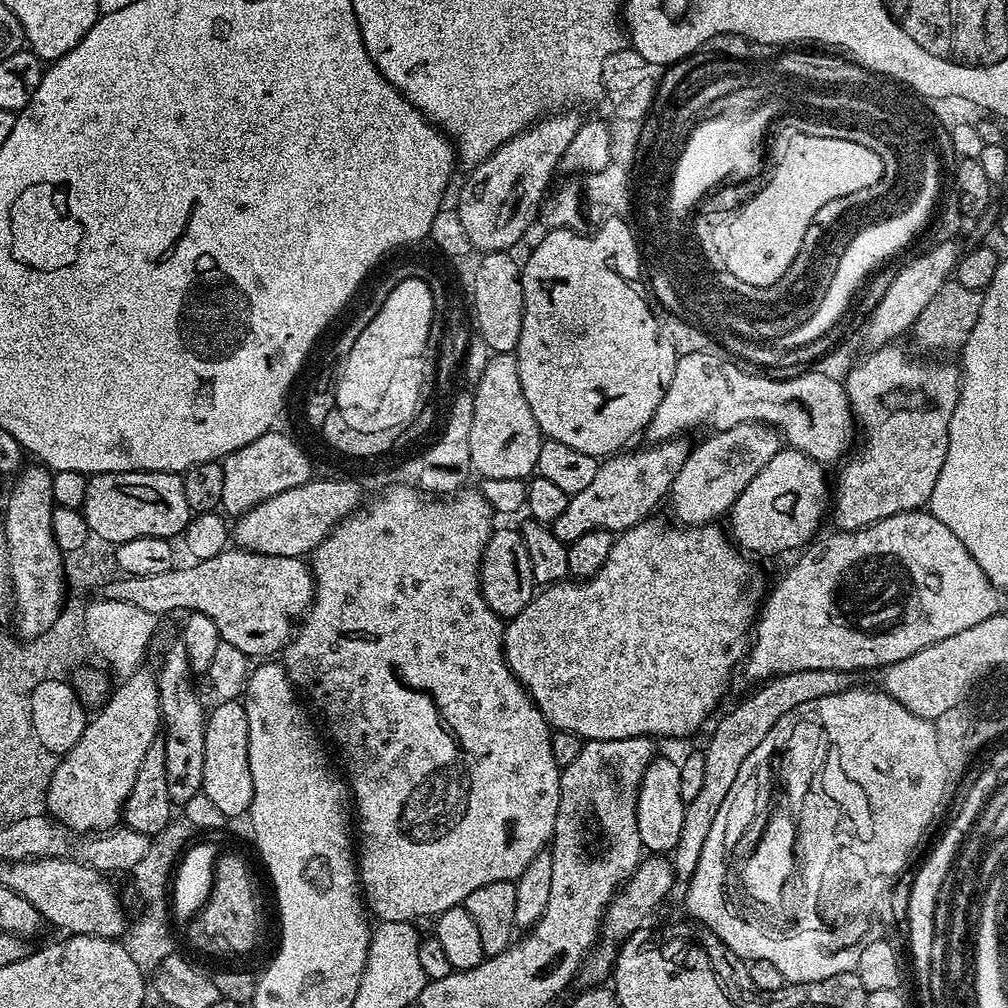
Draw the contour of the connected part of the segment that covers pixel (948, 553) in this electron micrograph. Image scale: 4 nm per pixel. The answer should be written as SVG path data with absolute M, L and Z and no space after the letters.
M917 510L894 514L890 518L882 518L870 526L860 528L857 532L836 530L833 533L833 536L821 535L807 545L795 557L797 560L789 566L788 573L773 586L772 593L769 596L767 593L759 609L754 635L742 665L742 672L750 679L756 680L755 682L767 682L798 670L842 670L853 674L864 672L867 668L879 670L894 662L902 662L902 658L910 658L910 654L918 654L918 650L926 650L926 646L934 646L934 642L942 642L942 638L950 638L961 630L968 629L969 626L978 626L978 622L986 622L986 618L1005 611L1005 593L992 585L982 566L978 566L978 562L970 554L970 550L955 536L954 530L950 530L950 526L942 526L942 522L938 522L938 518L934 518L931 511Z

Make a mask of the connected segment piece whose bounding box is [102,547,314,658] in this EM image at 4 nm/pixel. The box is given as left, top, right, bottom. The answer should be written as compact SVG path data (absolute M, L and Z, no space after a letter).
M233 547L231 550L218 553L216 557L189 564L189 568L174 566L166 570L166 574L138 574L124 576L119 578L120 580L109 579L102 588L103 599L130 602L130 606L139 606L146 610L146 614L154 614L158 618L164 618L167 612L176 612L179 608L185 608L184 612L188 614L206 614L207 618L214 620L221 640L236 646L246 657L272 658L275 657L272 656L275 652L277 655L288 643L294 625L308 611L314 595L312 569L299 556L271 556Z

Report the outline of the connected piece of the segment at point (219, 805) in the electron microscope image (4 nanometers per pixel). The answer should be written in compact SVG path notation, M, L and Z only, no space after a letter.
M239 699L220 700L217 708L207 713L204 722L206 762L202 765L202 789L204 796L226 818L240 816L249 811L254 798L254 778L250 778L250 754L248 753L248 723L246 710Z

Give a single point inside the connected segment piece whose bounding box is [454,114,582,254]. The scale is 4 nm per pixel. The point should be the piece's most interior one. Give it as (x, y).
(496, 206)

